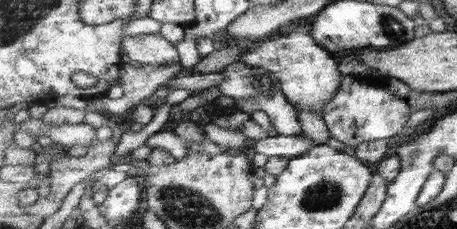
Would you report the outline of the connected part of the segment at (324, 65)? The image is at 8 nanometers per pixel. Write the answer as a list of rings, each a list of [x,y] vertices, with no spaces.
[[[310,20],[298,21],[293,31],[288,34],[277,33],[251,50],[249,55],[245,53],[241,62],[251,65],[251,68],[259,72],[273,75],[281,83],[283,94],[294,107],[321,114],[324,105],[341,90],[343,73],[339,71],[339,59],[317,43],[315,37],[311,36],[311,28]]]

